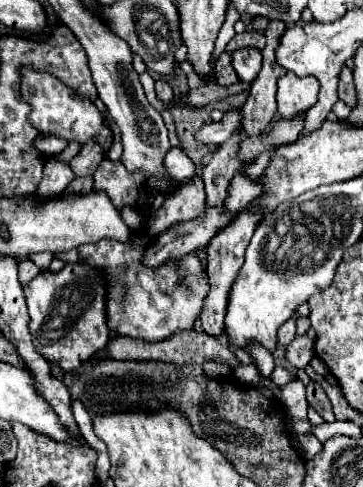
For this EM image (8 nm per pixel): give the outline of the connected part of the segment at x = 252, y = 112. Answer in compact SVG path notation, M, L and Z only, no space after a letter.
M268 21L266 27L266 47L262 49L264 55L264 63L262 63L262 71L258 73L256 81L250 85L250 95L248 101L242 105L242 113L244 113L244 121L242 121L242 129L246 137L256 137L262 135L276 113L276 81L286 75L286 69L276 63L274 59L274 51L278 47L278 41L284 33L286 25L280 21Z

